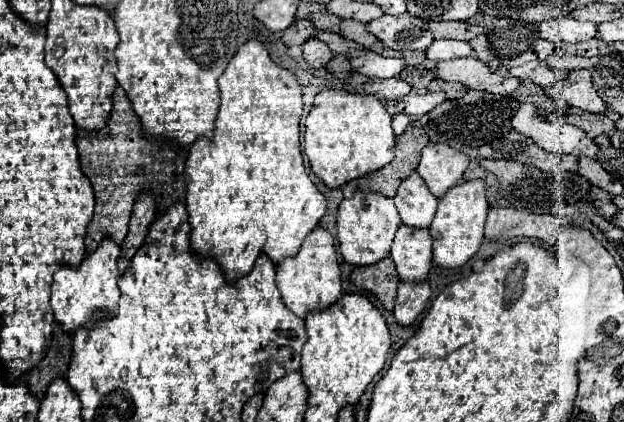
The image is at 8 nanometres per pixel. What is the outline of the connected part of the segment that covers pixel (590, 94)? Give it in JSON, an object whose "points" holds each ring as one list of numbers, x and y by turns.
{"points":[[570,71,568,77,560,83,548,87,546,93,554,99,560,99,564,103,568,103,570,107,578,107,582,111,590,111,590,113,606,113,608,111,608,103,604,99,600,99,598,91,592,85,592,75,588,71]]}

